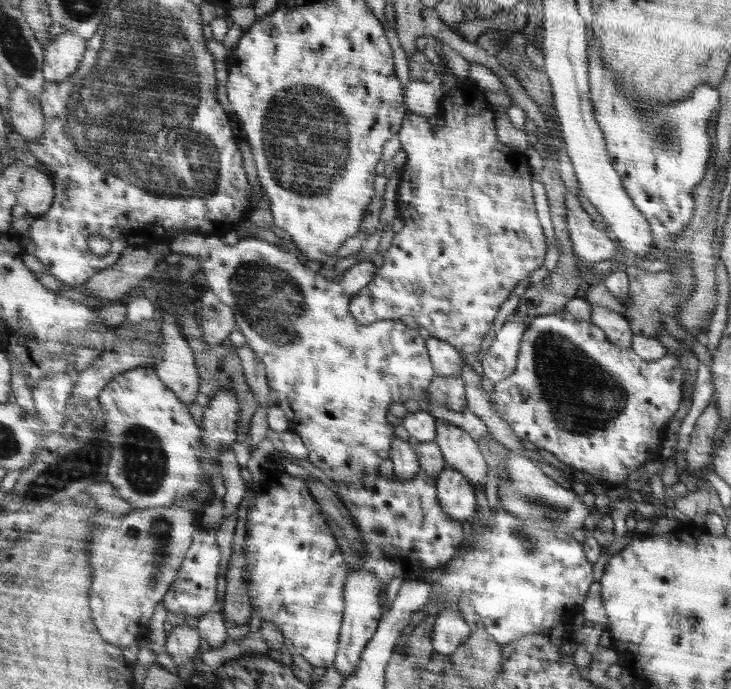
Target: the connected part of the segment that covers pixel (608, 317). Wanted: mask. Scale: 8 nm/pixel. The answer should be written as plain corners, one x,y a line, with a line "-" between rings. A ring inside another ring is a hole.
593,305
591,307
591,321
598,325
598,328
605,329
609,340
617,344
618,348
631,348
634,334
627,317
606,307

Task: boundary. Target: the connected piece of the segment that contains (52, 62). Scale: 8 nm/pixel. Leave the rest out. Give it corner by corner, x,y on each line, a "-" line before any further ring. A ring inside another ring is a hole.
66,31
54,36
43,45
42,76
53,83
66,80
78,68
85,50
85,38
79,34

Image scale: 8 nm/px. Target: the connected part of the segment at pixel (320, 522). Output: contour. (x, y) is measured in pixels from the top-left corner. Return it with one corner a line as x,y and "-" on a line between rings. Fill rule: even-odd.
270,454
261,466
261,478
255,503
247,512
248,553
246,553
243,578
248,587
251,613
256,612
262,621
276,624
280,634
292,641
292,647
312,666
328,669
337,659
338,638
344,616
344,583
350,569
344,553
334,538
320,504
314,502
310,488
304,479
282,474
272,462

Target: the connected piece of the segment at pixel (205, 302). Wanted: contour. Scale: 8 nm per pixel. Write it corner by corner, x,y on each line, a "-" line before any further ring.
209,288
202,299
202,328
204,340
209,347
218,347
232,330
236,329
233,310
224,304

